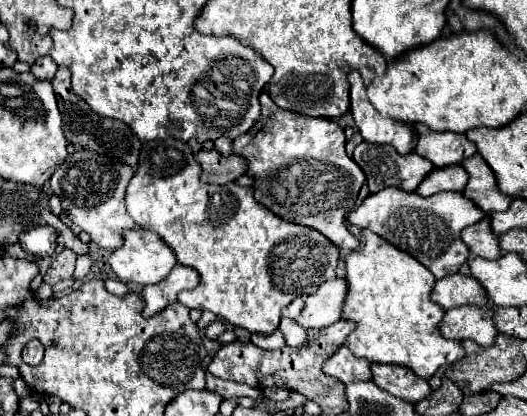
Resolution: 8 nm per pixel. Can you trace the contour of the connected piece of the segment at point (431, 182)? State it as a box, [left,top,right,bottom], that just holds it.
[416,165,468,197]

